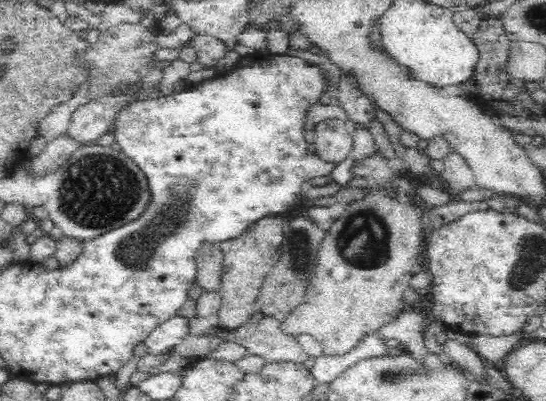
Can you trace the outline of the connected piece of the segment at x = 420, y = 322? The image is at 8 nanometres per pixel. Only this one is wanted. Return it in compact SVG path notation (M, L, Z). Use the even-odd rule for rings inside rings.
M407 307L389 324L375 330L374 334L383 338L394 338L401 342L401 347L409 346L409 350L413 352L421 342L421 335L425 328L423 325L425 325L423 315Z

